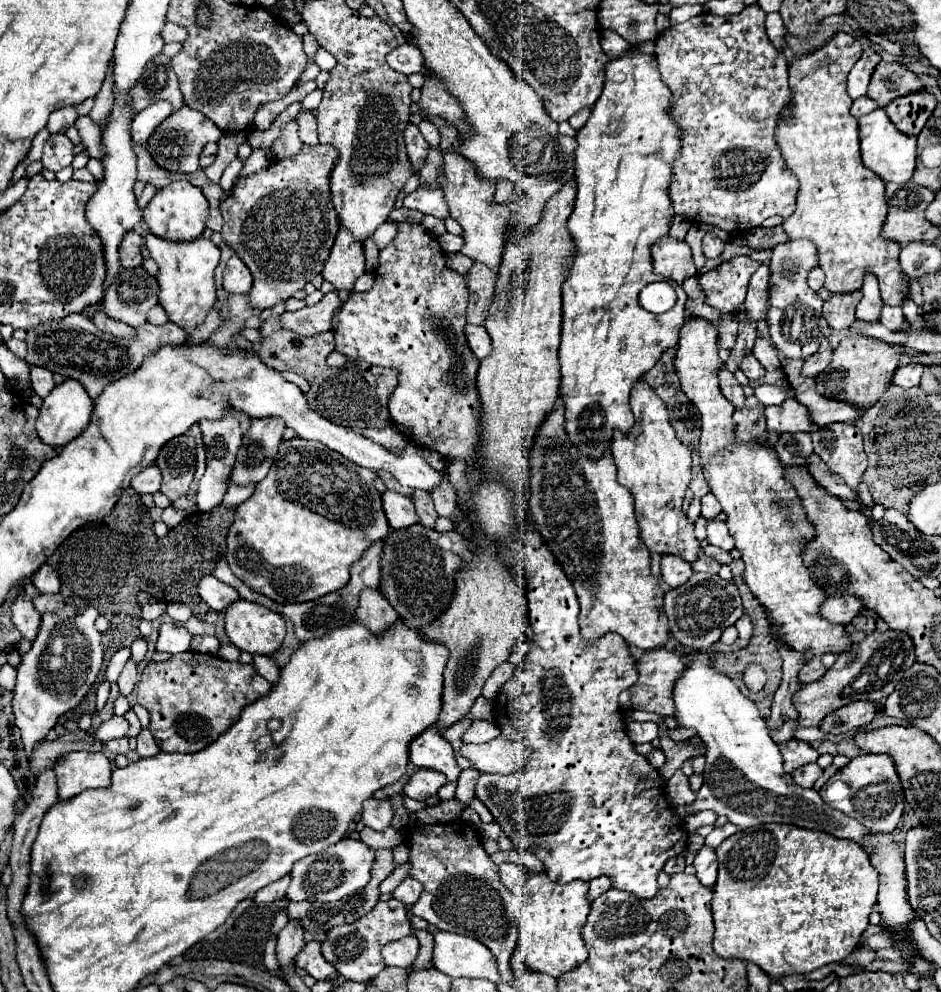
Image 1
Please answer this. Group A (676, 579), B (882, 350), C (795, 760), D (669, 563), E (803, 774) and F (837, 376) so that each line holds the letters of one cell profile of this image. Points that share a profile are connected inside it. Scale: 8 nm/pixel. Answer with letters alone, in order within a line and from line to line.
A D
B F
C
E

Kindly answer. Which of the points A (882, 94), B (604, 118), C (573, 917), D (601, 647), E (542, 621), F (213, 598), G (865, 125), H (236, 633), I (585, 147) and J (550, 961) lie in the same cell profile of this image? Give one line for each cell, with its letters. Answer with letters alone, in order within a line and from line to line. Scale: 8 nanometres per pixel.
A
B I
C J
D E
F
G
H

